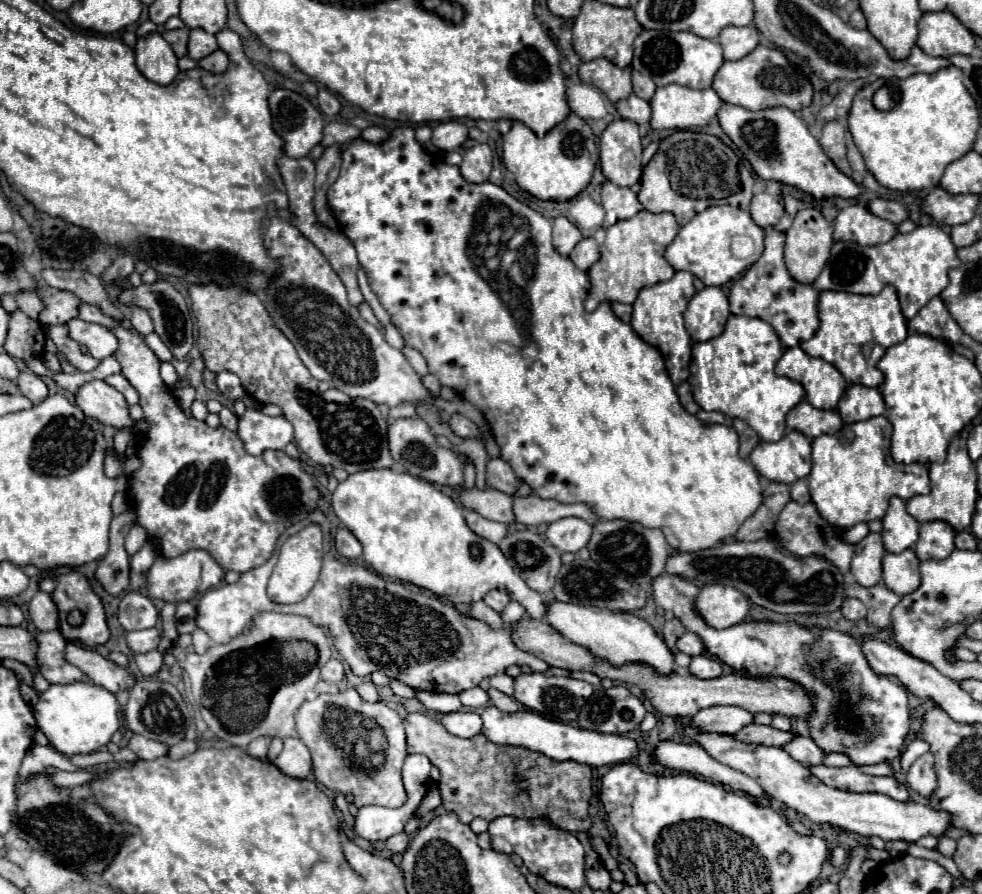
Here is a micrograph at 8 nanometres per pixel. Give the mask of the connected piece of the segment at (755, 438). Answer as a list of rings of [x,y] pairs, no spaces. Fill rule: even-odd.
[[[734,420],[734,430],[740,436],[740,456],[748,458],[752,448],[760,442],[760,436],[744,420]]]

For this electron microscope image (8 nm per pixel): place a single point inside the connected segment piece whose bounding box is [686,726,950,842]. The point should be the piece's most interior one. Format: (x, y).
(786, 780)

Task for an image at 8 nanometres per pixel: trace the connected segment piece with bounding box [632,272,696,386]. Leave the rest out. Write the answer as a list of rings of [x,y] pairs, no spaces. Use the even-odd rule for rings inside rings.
[[[676,272],[672,280],[660,282],[656,286],[640,290],[636,302],[634,302],[634,312],[632,312],[632,328],[634,332],[646,342],[652,344],[654,348],[660,350],[666,362],[666,370],[672,378],[672,382],[678,386],[682,380],[690,376],[688,364],[690,364],[690,336],[684,328],[684,310],[688,302],[694,296],[694,276],[690,272]]]

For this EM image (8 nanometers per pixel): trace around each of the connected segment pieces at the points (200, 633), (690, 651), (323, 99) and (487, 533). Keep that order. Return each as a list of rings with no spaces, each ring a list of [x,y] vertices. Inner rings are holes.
[[[194,630],[194,634],[192,634],[192,638],[194,638],[194,650],[198,652],[198,654],[204,654],[210,646],[212,646],[212,640],[208,640],[208,634],[204,632],[204,630]]]
[[[684,632],[678,640],[676,640],[676,648],[688,656],[698,656],[704,652],[704,644],[702,640],[694,634],[694,632]]]
[[[322,88],[322,90],[318,92],[318,106],[320,106],[320,110],[322,110],[326,116],[336,116],[336,114],[340,112],[340,108],[342,108],[338,96],[332,94],[332,92],[326,90],[326,88]]]
[[[466,512],[466,522],[472,528],[472,532],[476,532],[480,538],[486,538],[494,544],[500,544],[500,540],[506,536],[508,526],[500,524],[500,522],[492,522],[476,512]]]

